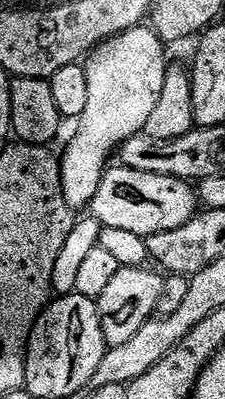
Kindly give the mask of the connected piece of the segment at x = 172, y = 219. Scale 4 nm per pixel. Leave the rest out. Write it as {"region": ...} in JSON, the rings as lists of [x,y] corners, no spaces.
{"region":[[[117,164],[105,171],[99,190],[95,193],[91,205],[91,217],[106,230],[118,229],[119,232],[133,232],[140,238],[155,236],[155,232],[171,232],[171,228],[183,228],[198,213],[199,203],[194,187],[178,178],[155,176],[149,172],[128,170]]]}

